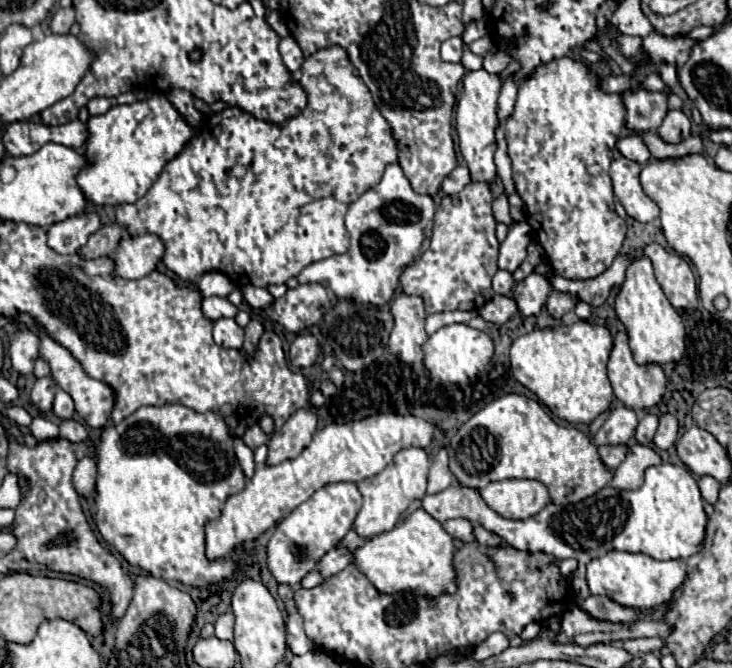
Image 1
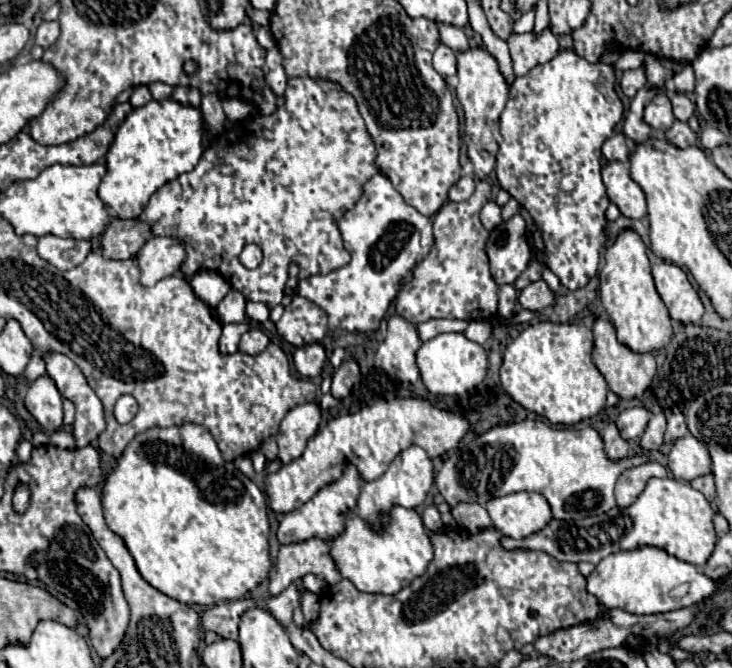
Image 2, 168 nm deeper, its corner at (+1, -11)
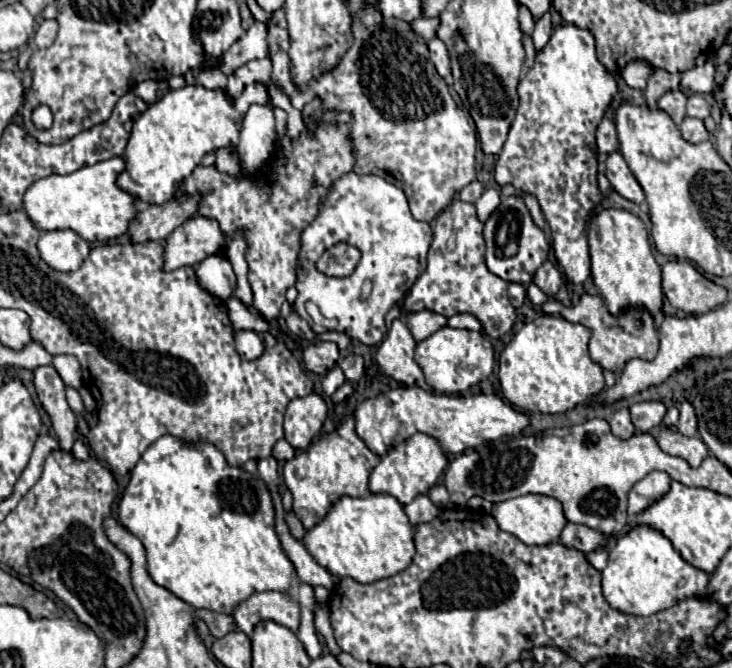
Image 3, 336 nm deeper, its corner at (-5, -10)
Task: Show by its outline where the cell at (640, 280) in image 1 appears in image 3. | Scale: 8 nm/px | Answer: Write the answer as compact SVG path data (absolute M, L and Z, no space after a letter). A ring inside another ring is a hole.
M606 208L594 214L588 226L588 246L592 262L592 280L598 286L608 310L618 314L626 306L644 306L652 314L662 308L662 280L660 266L652 256L652 246L648 242L648 232L644 222L618 208Z

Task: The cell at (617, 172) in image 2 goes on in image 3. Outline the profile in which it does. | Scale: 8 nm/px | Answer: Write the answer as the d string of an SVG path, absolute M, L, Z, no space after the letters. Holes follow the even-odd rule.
M620 152L608 154L608 158L606 158L606 178L610 180L612 188L620 196L624 196L624 198L628 198L628 200L632 200L636 204L644 202L644 190L640 188L638 180L630 172L630 168L628 168L628 164L622 158Z

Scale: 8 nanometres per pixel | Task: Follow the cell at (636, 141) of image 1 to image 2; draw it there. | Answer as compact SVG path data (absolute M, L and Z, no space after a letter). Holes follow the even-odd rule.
M624 133L612 135L604 145L602 145L602 155L612 163L612 161L622 161L626 163L630 159L630 145L624 137Z

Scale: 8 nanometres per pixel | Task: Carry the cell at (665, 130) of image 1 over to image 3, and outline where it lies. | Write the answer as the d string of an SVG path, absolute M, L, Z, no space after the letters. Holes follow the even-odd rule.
M686 116L684 122L680 124L680 132L684 136L684 140L692 142L692 144L698 144L698 142L704 142L710 138L708 130L704 128L704 122L700 118L690 118Z

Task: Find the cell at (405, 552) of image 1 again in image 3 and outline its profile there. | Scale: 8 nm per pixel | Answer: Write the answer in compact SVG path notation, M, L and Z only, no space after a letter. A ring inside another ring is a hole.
M368 494L366 498L342 496L316 526L306 530L302 544L332 574L340 578L350 576L362 584L402 572L410 566L416 552L412 524L402 504L390 494Z

